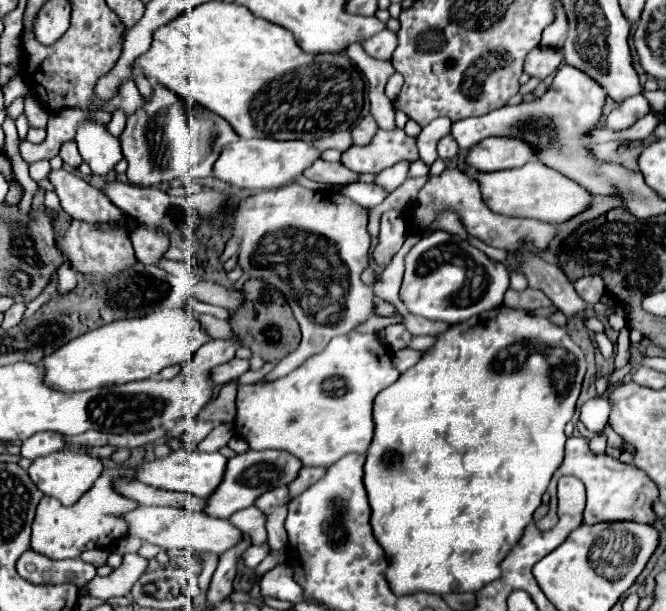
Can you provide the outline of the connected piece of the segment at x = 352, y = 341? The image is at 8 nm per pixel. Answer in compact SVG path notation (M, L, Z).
M348 332L330 340L330 344L316 356L308 358L290 374L272 380L238 386L234 430L252 450L286 450L302 462L302 466L328 468L346 454L366 454L372 440L372 402L376 394L398 380L398 370L390 364L390 348L386 348L374 334Z

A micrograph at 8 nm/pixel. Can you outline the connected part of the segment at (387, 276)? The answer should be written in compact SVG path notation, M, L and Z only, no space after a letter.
M411 232L411 234L407 236L401 249L393 257L391 264L386 266L382 274L380 274L380 276L374 280L374 284L372 284L372 290L374 290L374 294L376 294L378 298L384 298L384 300L392 302L392 304L398 308L398 312L404 312L404 314L408 314L408 312L402 308L402 302L400 302L400 280L402 280L404 274L405 256L421 238L417 233L418 232Z

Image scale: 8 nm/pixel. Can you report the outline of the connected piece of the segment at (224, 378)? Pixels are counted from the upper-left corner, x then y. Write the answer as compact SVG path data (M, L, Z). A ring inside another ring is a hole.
M234 358L234 360L226 362L226 364L218 364L216 368L212 368L210 382L212 384L226 384L226 382L232 382L238 376L242 376L246 370L248 370L248 360Z

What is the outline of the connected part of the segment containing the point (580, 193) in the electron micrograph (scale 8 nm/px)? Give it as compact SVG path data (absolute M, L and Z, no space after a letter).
M532 160L522 168L498 170L498 172L472 172L472 178L480 186L482 200L490 210L502 216L536 218L550 224L566 222L590 204L590 192L560 172L548 168L540 160Z

